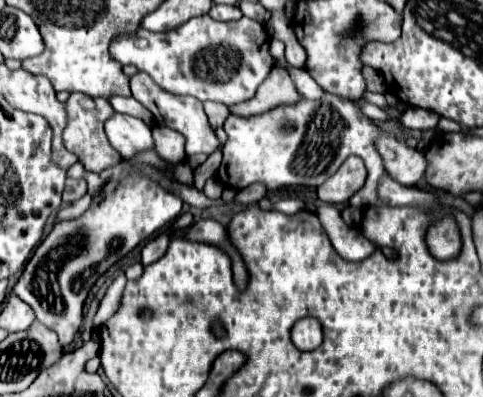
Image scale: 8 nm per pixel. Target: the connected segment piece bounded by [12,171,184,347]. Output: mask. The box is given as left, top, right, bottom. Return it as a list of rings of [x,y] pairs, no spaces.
[[[136,171],[120,181],[108,181],[82,217],[54,225],[12,287],[12,291],[34,309],[36,319],[56,331],[62,347],[74,341],[82,325],[84,301],[96,279],[182,211],[184,201],[176,193],[164,189],[152,177],[134,173]]]

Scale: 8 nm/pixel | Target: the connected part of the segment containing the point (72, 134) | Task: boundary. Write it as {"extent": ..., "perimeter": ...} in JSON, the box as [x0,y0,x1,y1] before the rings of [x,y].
{"extent":[64,93,122,173],"perimeter":[[[72,93],[70,99],[64,103],[64,107],[68,113],[68,125],[64,129],[64,147],[78,157],[84,169],[100,173],[108,167],[118,165],[122,161],[122,155],[110,145],[104,133],[106,119],[110,119],[110,115],[116,113],[114,109],[110,109],[110,101],[106,97],[88,97],[84,93]]]}

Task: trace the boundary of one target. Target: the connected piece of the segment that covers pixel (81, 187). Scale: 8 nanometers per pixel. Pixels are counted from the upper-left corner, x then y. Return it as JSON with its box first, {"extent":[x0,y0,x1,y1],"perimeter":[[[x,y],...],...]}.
{"extent":[62,179,86,203],"perimeter":[[[66,179],[66,189],[62,193],[62,201],[64,203],[74,203],[76,199],[80,199],[86,193],[86,181],[84,179]]]}

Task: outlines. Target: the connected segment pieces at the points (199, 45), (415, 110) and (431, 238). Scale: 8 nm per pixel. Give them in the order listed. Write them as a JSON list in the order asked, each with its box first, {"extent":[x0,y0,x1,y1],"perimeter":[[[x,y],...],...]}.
[{"extent":[110,15,272,105],"perimeter":[[[202,15],[186,21],[174,31],[154,33],[138,29],[130,37],[120,35],[114,39],[110,51],[122,65],[136,65],[170,93],[236,105],[252,99],[260,83],[268,77],[272,69],[268,43],[270,35],[258,21],[242,17],[222,23],[214,21],[210,15]]]},{"extent":[400,107,440,129],"perimeter":[[[410,107],[402,117],[400,123],[410,129],[434,129],[440,121],[440,115],[434,111],[426,111],[420,107]]]},{"extent":[428,217,460,259],"perimeter":[[[444,217],[442,221],[436,221],[434,227],[428,231],[428,247],[430,253],[436,259],[452,259],[460,253],[460,241],[454,241],[454,235],[458,235],[458,225],[452,217]]]}]

